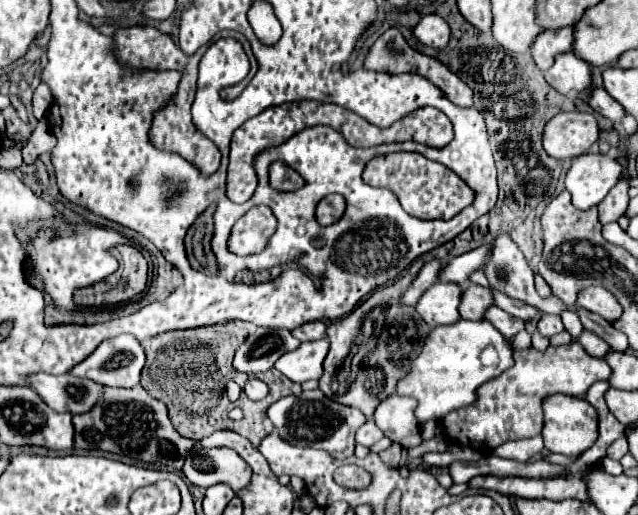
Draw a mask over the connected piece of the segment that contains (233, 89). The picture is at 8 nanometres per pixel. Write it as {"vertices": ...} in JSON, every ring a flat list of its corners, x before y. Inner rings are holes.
{"vertices":[[244,78,240,84,236,84,236,86,230,86,221,90,220,95,225,100,234,100,238,97,238,94,246,88,246,84,248,84,248,78]]}

